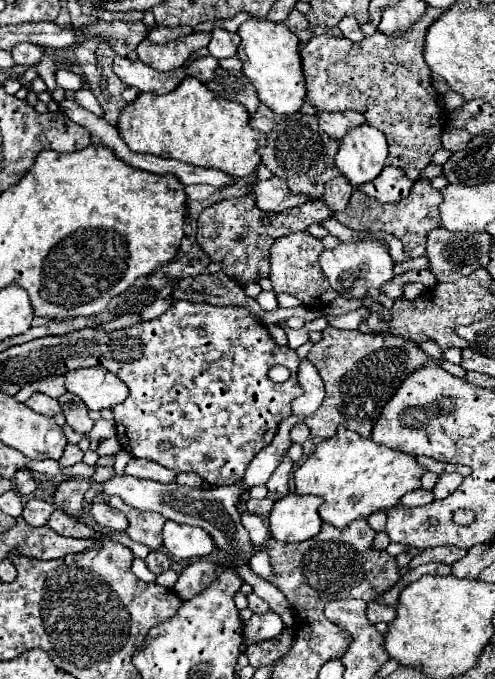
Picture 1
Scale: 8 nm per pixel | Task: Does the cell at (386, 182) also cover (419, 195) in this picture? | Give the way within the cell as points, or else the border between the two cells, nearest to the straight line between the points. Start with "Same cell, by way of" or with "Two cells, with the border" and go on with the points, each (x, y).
Two cells, with the border (359, 188), (370, 198), (375, 198), (384, 204), (393, 204), (408, 197), (415, 181)

